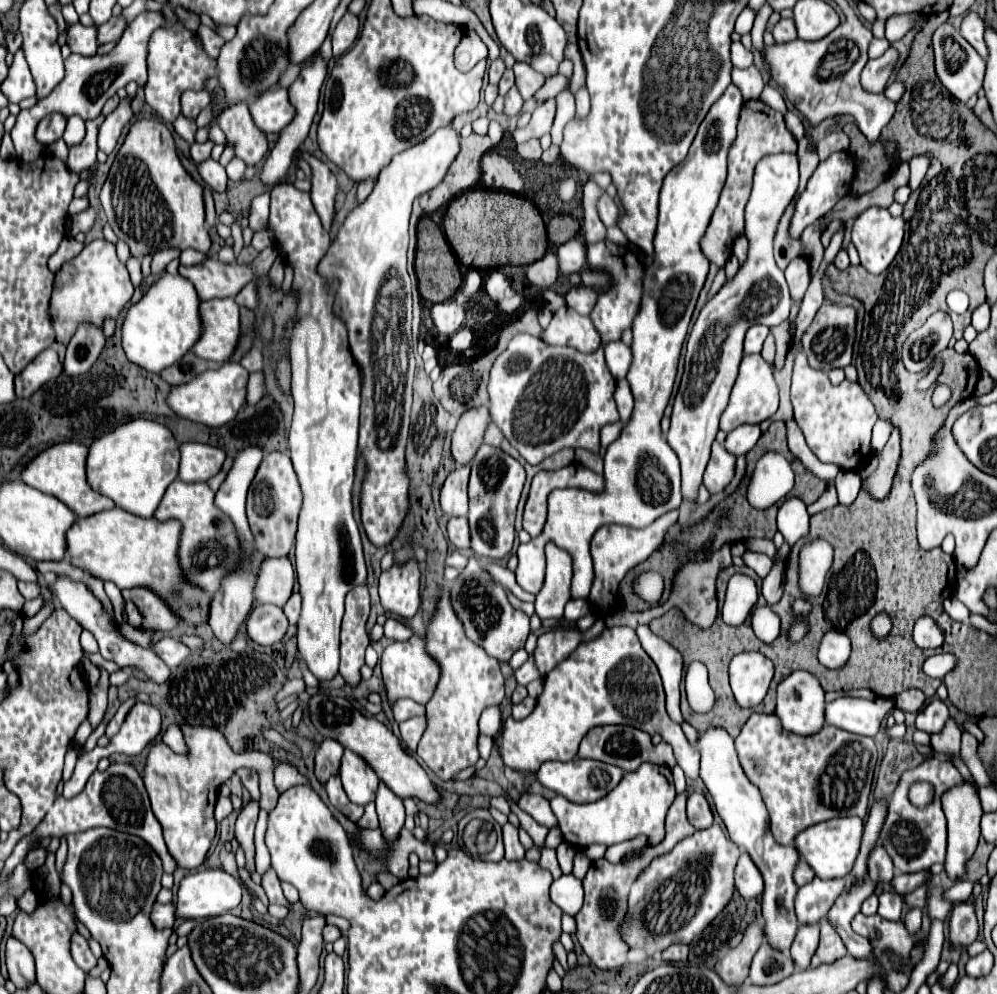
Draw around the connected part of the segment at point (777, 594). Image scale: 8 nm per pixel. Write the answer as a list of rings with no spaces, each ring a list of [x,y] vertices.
[[[785,542],[774,557],[771,573],[763,579],[763,585],[761,585],[761,595],[765,597],[767,605],[775,605],[775,603],[779,603],[779,601],[781,601],[781,597],[783,597],[783,587],[785,585],[785,564],[783,559],[788,556],[789,552],[790,547]]]

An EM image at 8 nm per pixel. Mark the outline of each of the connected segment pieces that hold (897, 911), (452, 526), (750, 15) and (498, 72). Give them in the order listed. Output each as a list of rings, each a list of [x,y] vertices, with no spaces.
[[[885,891],[879,895],[879,915],[889,921],[899,921],[903,911],[903,897],[895,891]]]
[[[453,517],[453,519],[449,519],[447,535],[449,535],[449,541],[457,549],[469,549],[471,547],[471,531],[469,531],[467,517]]]
[[[745,7],[745,9],[741,11],[741,15],[737,17],[737,23],[735,23],[735,31],[737,31],[737,33],[741,33],[741,35],[749,33],[749,31],[752,29],[756,13],[757,11],[755,11],[755,9],[751,11],[751,7]]]
[[[501,57],[495,59],[495,61],[491,61],[491,65],[489,65],[489,81],[491,83],[499,83],[503,71],[505,71],[505,63],[503,63]]]

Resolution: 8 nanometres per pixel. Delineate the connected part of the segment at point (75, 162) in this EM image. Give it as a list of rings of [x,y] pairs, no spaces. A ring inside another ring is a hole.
[[[99,115],[97,119],[87,121],[87,135],[85,139],[77,145],[69,149],[69,159],[67,165],[73,173],[83,175],[87,169],[91,169],[95,165],[95,153],[97,153],[97,133],[99,133],[99,125],[103,123],[103,115]]]

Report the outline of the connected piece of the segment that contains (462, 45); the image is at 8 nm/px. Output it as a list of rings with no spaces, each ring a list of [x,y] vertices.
[[[467,31],[455,49],[455,67],[459,71],[469,71],[471,67],[475,67],[477,61],[485,57],[487,57],[485,43],[479,39],[475,31]]]

